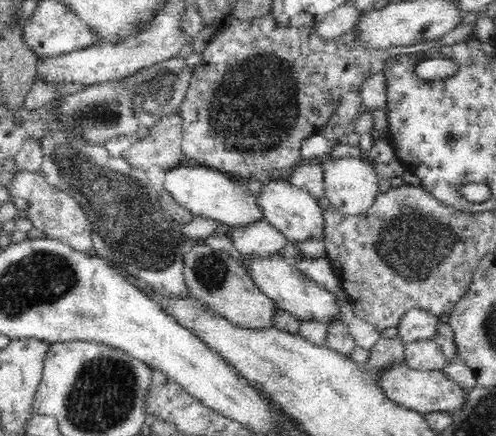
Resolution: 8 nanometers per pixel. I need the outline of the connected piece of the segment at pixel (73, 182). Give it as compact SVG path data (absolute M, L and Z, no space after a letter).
M54 132L46 136L41 143L41 153L43 161L40 173L44 180L72 195L84 208L91 223L94 255L108 261L131 278L143 279L164 295L190 295L183 274L185 255L194 245L202 243L202 240L184 236L182 224L161 206L160 192L152 187L146 172L132 168L124 158L110 157L105 145L92 145L68 132Z

